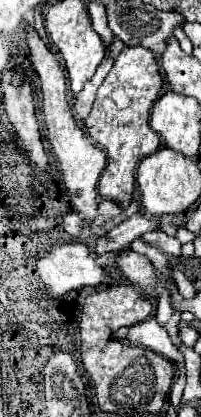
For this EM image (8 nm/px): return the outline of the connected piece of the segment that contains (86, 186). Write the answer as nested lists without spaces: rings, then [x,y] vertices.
[[[30,26],[26,28],[26,38],[28,38],[28,46],[30,46],[30,56],[34,58],[32,62],[36,64],[34,70],[38,70],[38,76],[42,80],[42,94],[44,94],[42,112],[44,112],[44,122],[46,122],[46,130],[48,130],[48,140],[52,144],[52,152],[56,154],[56,158],[60,162],[60,170],[64,174],[64,184],[68,188],[72,206],[82,214],[82,218],[92,222],[98,216],[98,178],[100,178],[102,170],[106,168],[106,154],[102,154],[102,150],[92,144],[88,134],[76,122],[72,108],[68,104],[68,96],[66,96],[64,70],[60,68],[56,54],[46,48],[46,44],[40,40],[40,36]]]

